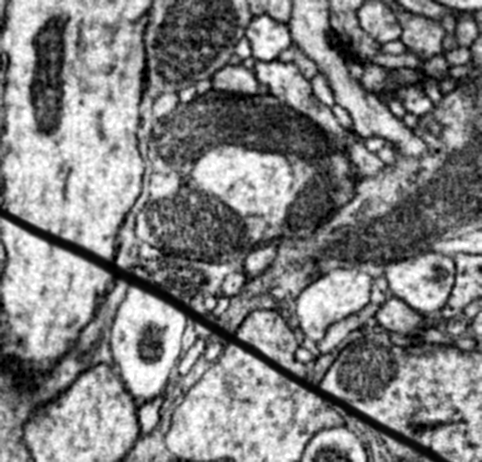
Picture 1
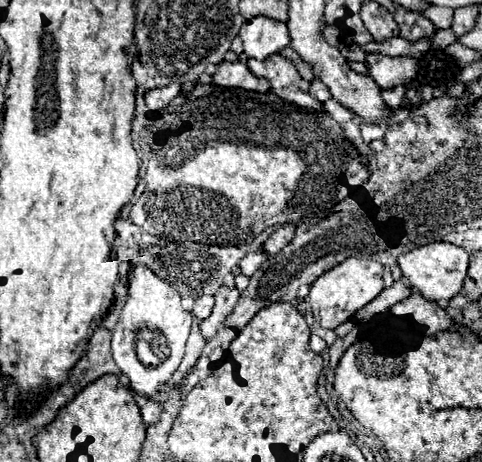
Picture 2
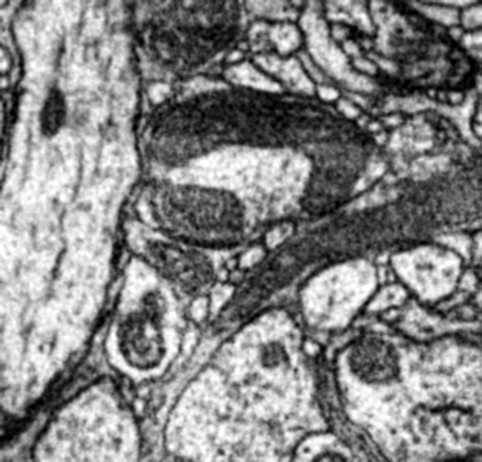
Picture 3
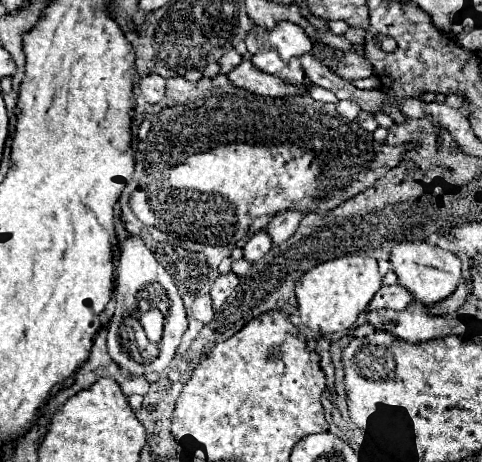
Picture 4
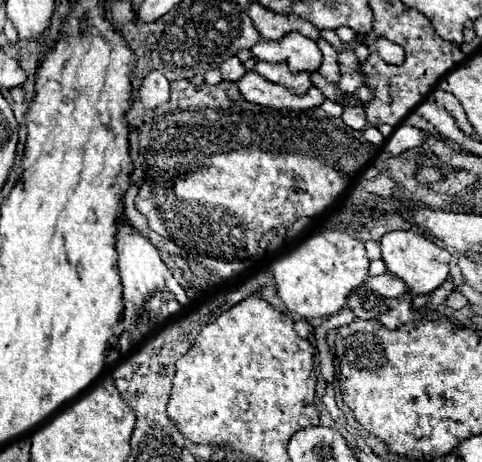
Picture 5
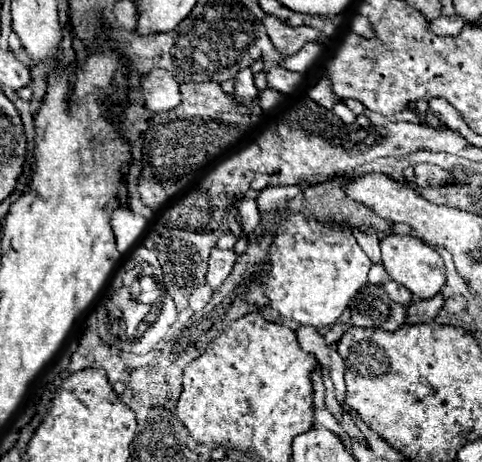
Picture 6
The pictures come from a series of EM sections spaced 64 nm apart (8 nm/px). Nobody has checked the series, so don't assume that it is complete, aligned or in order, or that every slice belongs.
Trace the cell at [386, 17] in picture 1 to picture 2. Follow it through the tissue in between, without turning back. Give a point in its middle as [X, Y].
[379, 22]

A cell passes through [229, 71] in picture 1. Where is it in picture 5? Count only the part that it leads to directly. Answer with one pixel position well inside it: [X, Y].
[254, 87]

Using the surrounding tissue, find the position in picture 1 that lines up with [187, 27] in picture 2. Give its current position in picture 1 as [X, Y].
[191, 30]

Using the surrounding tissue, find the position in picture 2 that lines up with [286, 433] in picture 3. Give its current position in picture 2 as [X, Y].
[293, 431]

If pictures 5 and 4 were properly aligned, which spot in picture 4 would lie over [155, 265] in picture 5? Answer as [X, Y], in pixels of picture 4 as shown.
[145, 253]

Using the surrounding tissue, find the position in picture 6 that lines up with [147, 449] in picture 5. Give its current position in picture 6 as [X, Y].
[146, 453]

